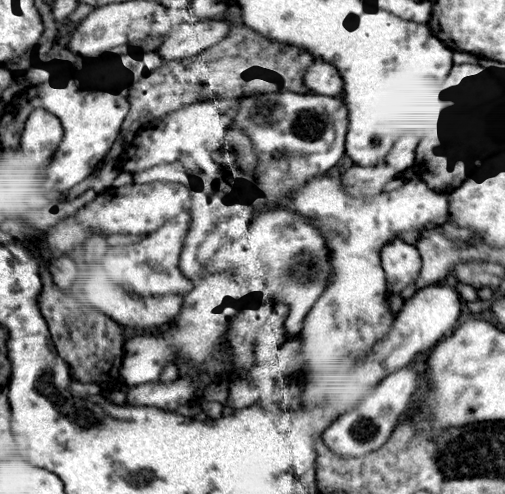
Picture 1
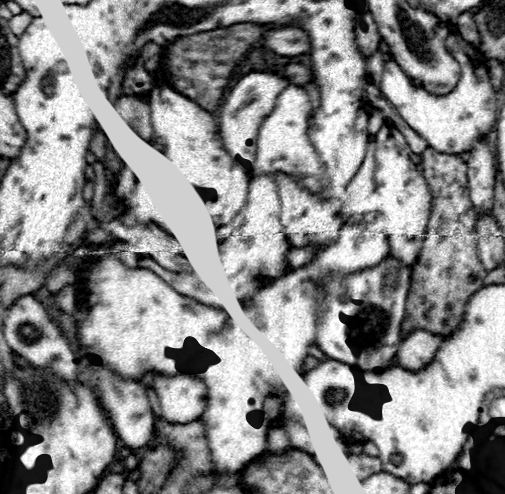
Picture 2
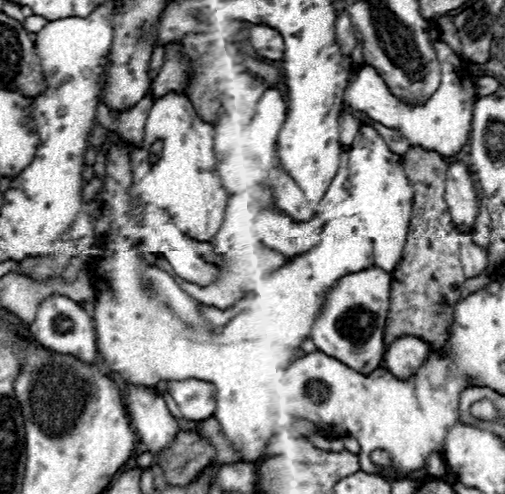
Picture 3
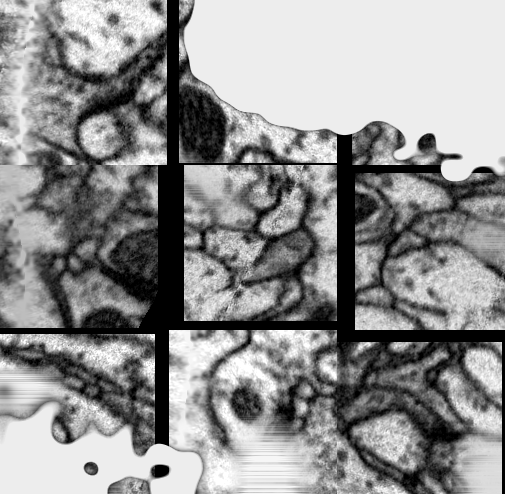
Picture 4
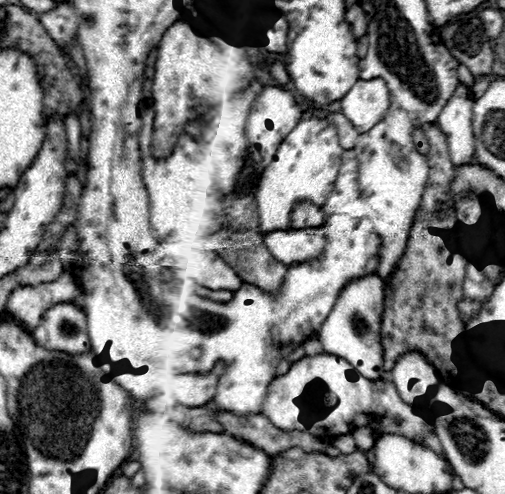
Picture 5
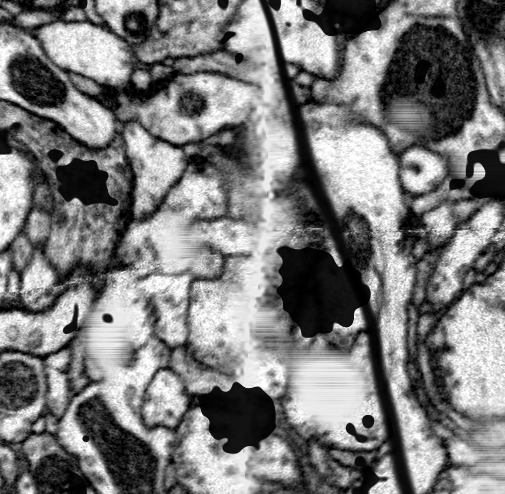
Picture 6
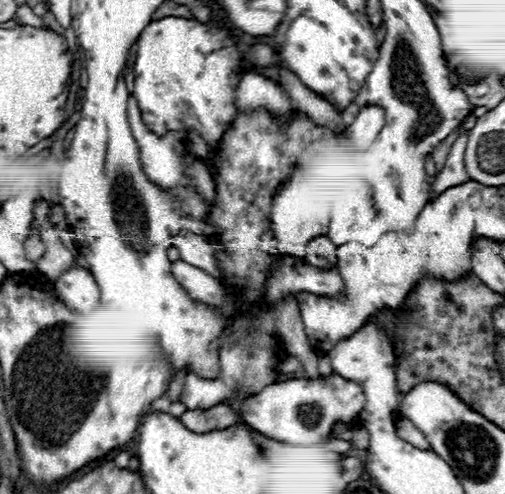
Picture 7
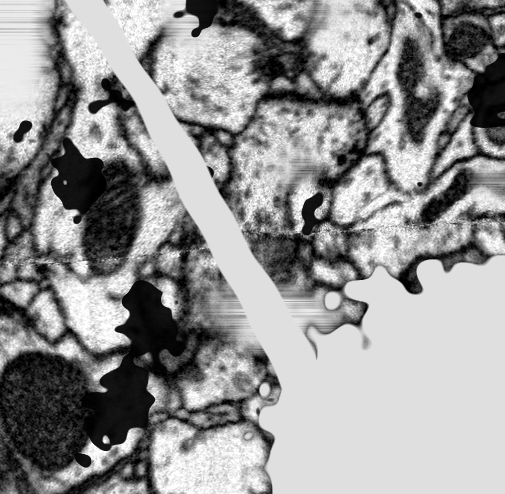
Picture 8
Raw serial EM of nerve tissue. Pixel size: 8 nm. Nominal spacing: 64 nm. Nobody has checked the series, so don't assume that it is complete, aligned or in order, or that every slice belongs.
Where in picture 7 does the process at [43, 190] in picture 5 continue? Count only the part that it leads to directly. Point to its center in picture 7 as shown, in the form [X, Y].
[14, 223]

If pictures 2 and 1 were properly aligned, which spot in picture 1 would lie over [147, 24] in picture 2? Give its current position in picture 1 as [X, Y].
[57, 398]

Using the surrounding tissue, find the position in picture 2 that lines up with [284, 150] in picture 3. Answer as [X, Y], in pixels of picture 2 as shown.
[312, 138]

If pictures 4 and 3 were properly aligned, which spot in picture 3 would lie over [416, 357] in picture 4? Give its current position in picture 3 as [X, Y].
[252, 50]

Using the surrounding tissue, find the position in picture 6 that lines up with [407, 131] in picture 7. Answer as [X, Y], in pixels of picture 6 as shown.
[115, 396]

